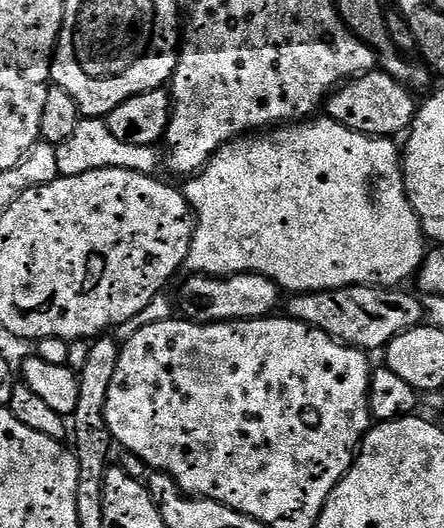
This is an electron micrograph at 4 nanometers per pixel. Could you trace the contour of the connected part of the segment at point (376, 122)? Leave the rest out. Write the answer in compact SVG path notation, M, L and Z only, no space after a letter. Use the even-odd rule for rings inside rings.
M374 68L358 78L350 78L341 83L327 99L327 114L333 121L349 130L366 134L372 138L393 138L404 135L413 125L419 105L414 91L397 82L380 68ZM329 106L329 110L328 110Z

